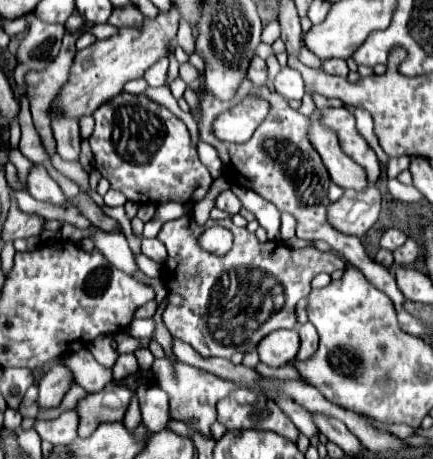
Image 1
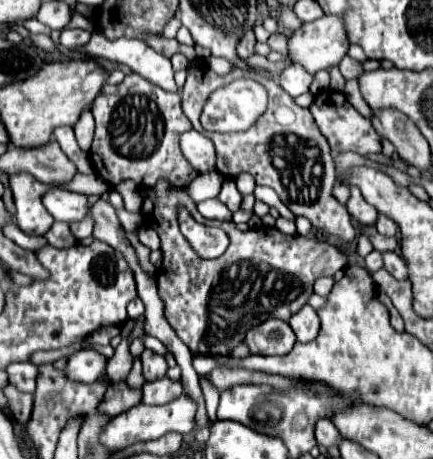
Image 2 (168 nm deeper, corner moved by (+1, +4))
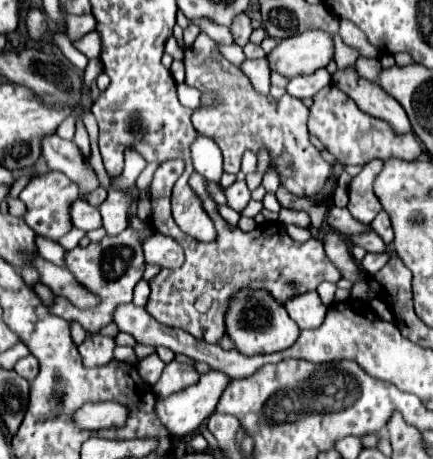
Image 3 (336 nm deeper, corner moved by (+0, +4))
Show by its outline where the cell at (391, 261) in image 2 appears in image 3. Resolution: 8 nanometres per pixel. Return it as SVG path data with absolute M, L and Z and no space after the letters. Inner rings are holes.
M367 232L367 234L357 234L357 236L351 236L351 242L353 244L359 244L363 246L367 252L387 252L387 244L375 234L375 232Z

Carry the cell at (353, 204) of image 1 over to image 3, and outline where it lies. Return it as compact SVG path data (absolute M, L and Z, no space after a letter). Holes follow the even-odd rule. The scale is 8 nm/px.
M371 160L349 184L349 204L347 210L363 224L371 224L381 212L381 204L373 194L373 180L381 172L383 160Z

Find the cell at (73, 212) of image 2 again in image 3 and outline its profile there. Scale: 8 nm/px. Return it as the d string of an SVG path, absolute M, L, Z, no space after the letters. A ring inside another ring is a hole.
M75 200L71 204L71 222L75 228L81 228L85 232L95 230L101 226L101 214L95 206L91 206L85 200Z

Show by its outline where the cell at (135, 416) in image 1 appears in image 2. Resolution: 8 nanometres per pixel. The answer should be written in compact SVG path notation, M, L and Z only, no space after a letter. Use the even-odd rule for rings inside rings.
M136 358L134 364L132 364L132 370L130 370L128 378L126 378L126 384L128 384L130 388L140 388L144 382L146 382L146 380L144 380L144 376L142 376L142 364L140 364L140 358Z

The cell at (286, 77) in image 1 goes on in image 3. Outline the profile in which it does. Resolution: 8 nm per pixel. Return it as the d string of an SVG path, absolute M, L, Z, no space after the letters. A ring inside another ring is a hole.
M323 68L323 70L317 70L309 76L301 74L301 76L295 76L289 80L287 84L287 92L295 98L311 98L315 96L321 88L325 88L327 84L331 84L331 76L329 72Z

